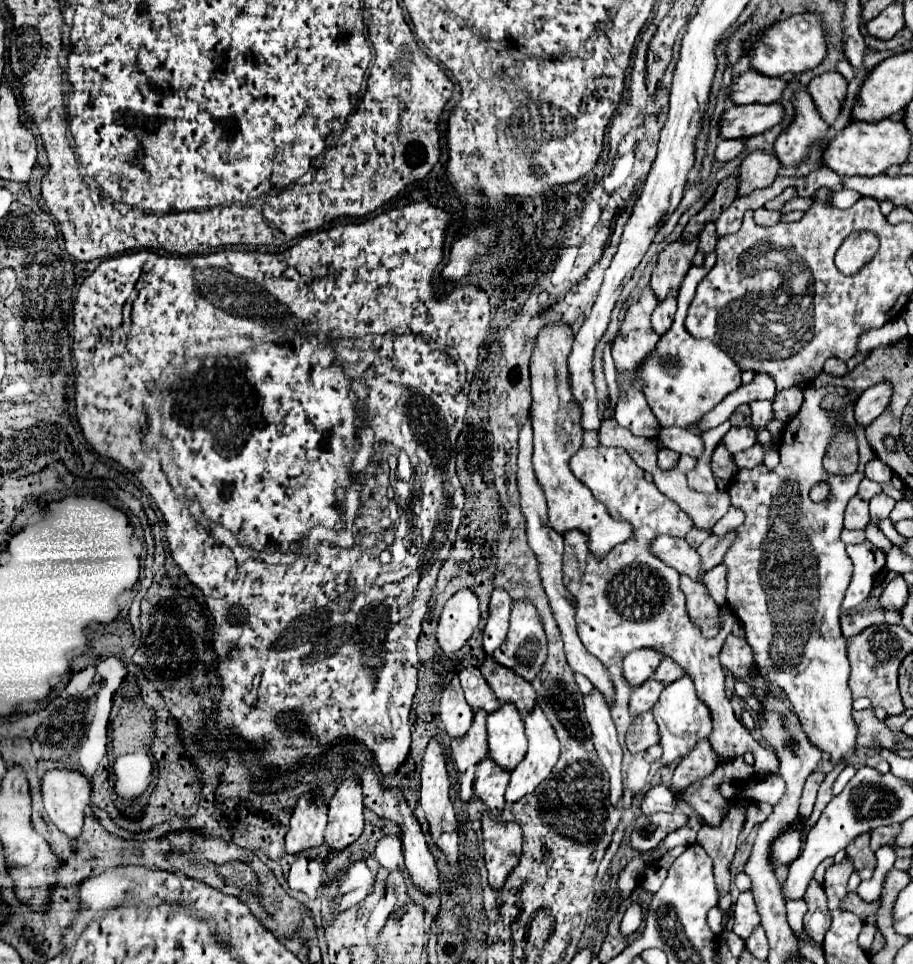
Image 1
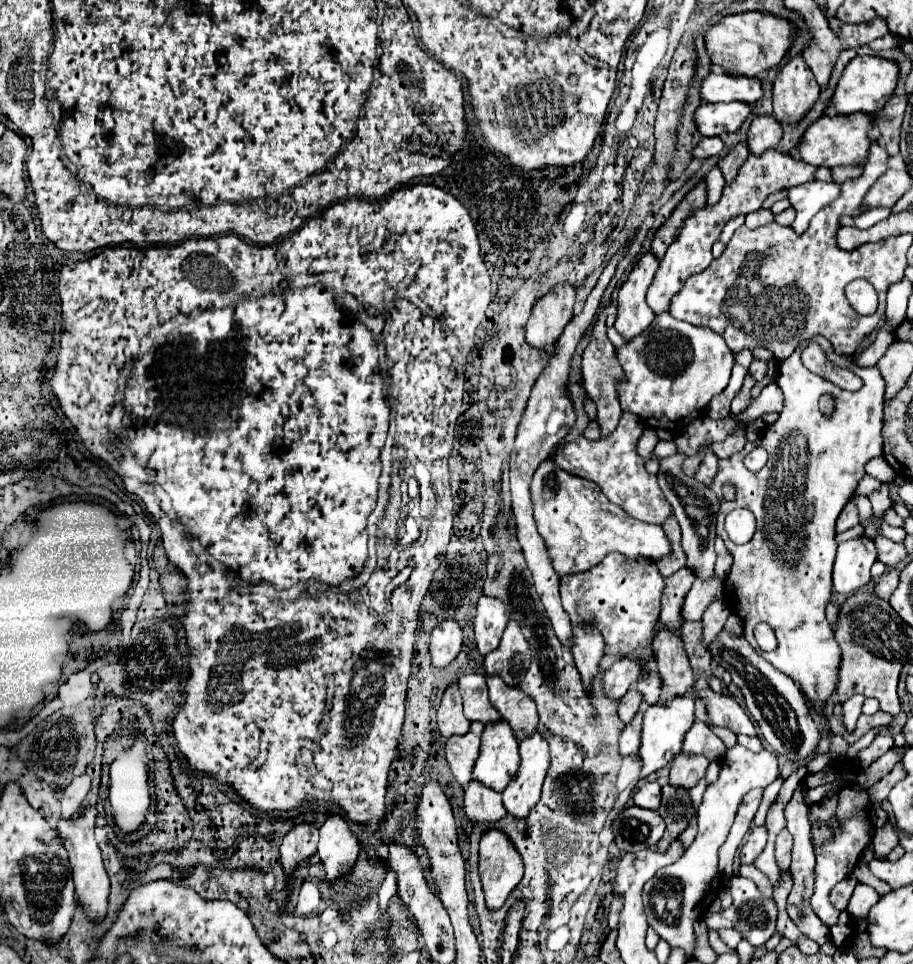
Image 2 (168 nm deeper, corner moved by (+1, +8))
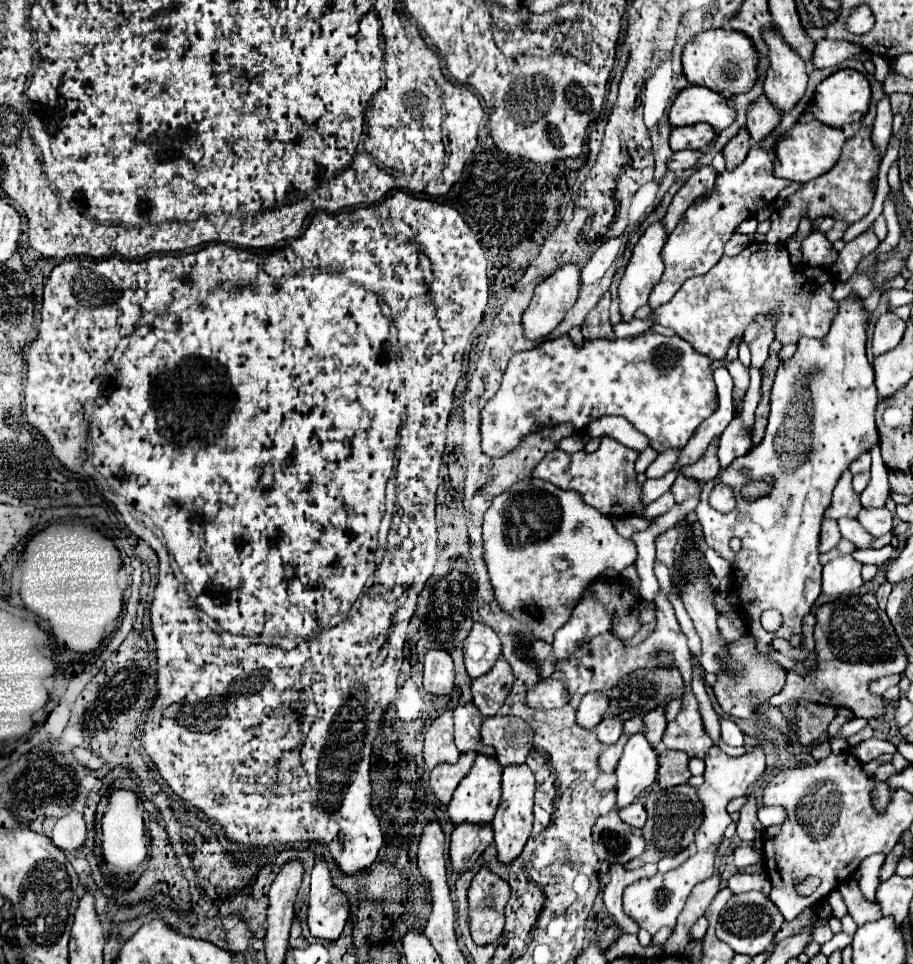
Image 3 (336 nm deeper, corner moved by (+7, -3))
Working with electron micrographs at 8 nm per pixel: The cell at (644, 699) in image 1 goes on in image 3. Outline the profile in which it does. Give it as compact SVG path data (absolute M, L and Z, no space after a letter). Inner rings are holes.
M606 717L606 719L602 719L594 727L594 733L596 733L596 739L600 739L600 743L612 745L622 735L622 719L618 719L618 717Z

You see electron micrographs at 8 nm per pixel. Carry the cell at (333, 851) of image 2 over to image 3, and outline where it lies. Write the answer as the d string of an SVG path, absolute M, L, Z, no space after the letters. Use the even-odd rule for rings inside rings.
M318 861L312 871L312 887L308 901L308 929L316 939L336 941L348 919L348 899L332 885L330 871Z

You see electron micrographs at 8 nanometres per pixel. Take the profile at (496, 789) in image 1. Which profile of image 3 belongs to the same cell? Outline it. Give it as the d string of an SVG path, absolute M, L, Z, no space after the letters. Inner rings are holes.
M462 823L454 829L450 837L450 865L456 875L464 875L476 863L476 859L486 851L492 843L492 827L480 825L472 827L470 823Z

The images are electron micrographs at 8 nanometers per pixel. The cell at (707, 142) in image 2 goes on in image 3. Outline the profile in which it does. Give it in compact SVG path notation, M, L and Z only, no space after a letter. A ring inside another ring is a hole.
M676 151L670 159L668 159L668 171L686 171L686 169L692 169L696 167L700 159L700 153L698 151Z

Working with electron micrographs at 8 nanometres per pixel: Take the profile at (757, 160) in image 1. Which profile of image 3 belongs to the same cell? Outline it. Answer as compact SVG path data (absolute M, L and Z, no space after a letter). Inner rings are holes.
M762 93L750 107L748 107L748 121L746 127L754 141L762 141L776 125L780 123L780 111L768 103L768 97Z

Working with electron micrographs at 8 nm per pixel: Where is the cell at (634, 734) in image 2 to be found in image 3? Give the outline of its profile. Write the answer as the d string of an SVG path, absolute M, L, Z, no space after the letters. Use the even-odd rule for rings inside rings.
M622 735L616 745L604 747L604 751L602 751L600 757L598 757L598 767L600 767L602 773L614 773L614 769L616 769L616 765L618 765L618 759L620 759L620 755L622 755L622 749L624 749L626 741L628 741L628 737Z

